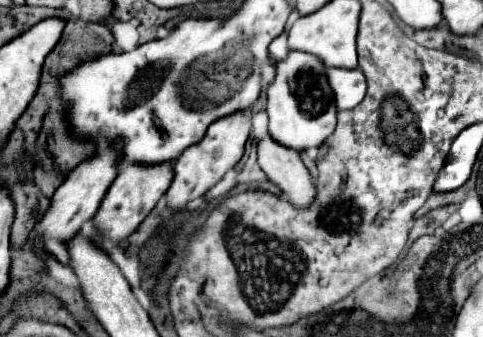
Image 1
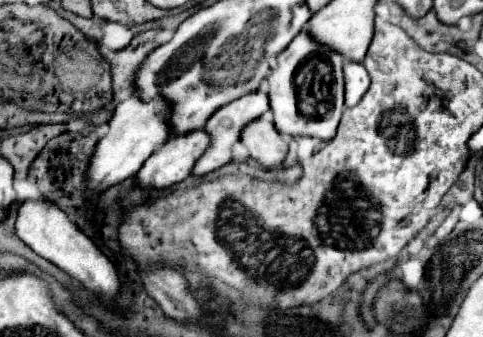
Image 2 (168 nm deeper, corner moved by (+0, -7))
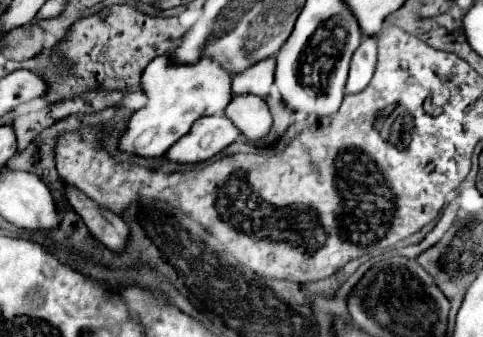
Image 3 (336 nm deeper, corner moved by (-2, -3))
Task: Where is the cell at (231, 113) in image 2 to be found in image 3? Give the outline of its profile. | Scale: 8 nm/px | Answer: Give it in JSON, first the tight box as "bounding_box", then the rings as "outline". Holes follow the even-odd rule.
{"bounding_box":[232,56,274,98],"outline":[[[274,56],[262,60],[260,64],[254,64],[252,68],[236,76],[232,82],[232,98],[240,94],[256,94],[260,98],[266,98],[270,94],[272,84],[274,84]]]}

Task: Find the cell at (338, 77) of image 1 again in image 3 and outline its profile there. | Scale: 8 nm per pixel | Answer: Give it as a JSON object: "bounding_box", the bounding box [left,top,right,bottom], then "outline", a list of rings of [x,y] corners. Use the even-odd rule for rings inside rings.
{"bounding_box":[346,38,376,94],"outline":[[[364,38],[360,48],[352,56],[346,92],[348,94],[362,92],[374,74],[374,66],[376,66],[376,38]]]}

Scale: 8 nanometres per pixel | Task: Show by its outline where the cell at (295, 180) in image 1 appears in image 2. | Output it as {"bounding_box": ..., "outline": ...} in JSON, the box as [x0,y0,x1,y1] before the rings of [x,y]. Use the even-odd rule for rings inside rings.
{"bounding_box":[240,116,288,170],"outline":[[[260,116],[260,120],[246,124],[240,142],[248,148],[250,156],[258,160],[264,168],[268,170],[282,168],[282,160],[288,152],[288,138],[274,128],[270,116]]]}

